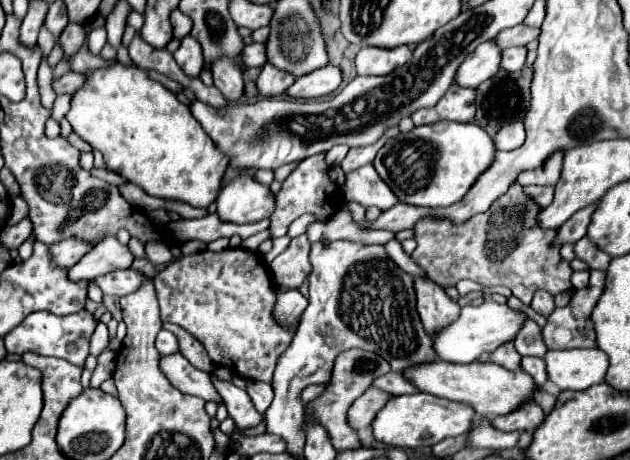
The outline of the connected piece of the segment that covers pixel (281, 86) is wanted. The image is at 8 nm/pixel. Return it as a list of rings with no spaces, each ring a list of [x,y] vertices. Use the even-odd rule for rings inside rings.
[[[265,63],[261,69],[261,75],[257,79],[257,89],[261,97],[273,97],[273,95],[283,95],[285,87],[289,87],[295,81],[295,77],[287,71],[281,71],[273,67],[271,63]]]

